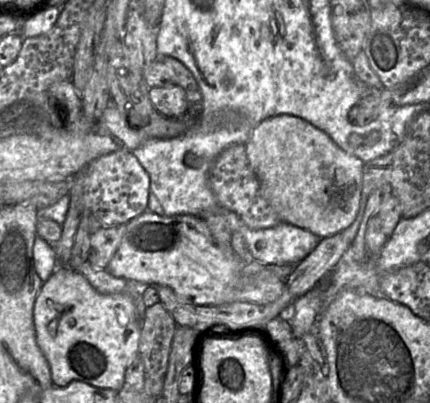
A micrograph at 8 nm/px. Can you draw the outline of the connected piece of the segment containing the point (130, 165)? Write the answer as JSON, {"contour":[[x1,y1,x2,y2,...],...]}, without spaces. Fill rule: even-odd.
{"contour":[[117,151,99,157,79,176,83,210,90,212,103,227,126,224,148,209,150,177,131,151]]}

